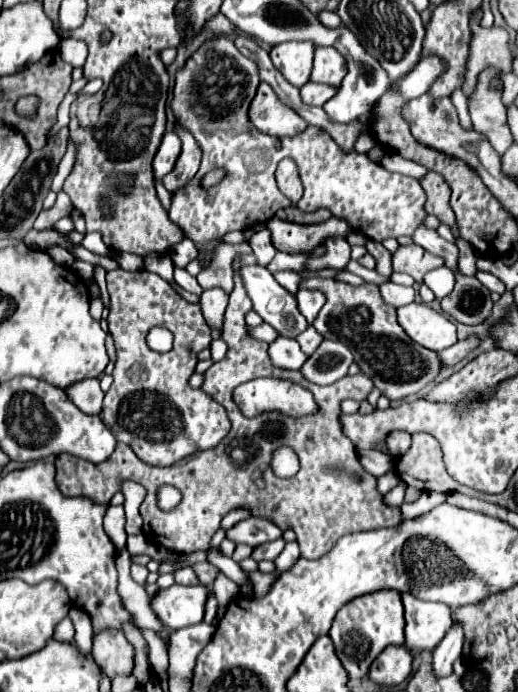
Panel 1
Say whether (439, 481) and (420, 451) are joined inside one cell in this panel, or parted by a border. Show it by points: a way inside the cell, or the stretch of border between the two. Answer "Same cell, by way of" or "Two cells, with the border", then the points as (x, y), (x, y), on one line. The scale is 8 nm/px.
Same cell, by way of (428, 465)

